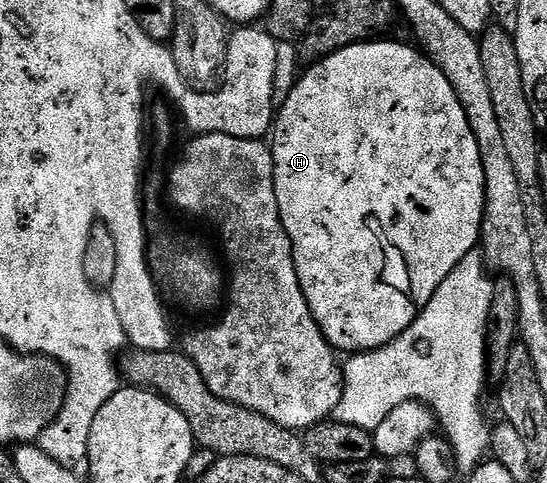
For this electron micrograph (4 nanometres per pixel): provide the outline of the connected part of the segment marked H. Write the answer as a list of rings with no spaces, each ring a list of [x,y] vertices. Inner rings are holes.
[[[377,38],[339,48],[334,54],[319,60],[305,71],[308,72],[305,76],[303,73],[297,79],[286,102],[279,105],[270,129],[274,190],[282,226],[292,243],[298,282],[322,334],[340,354],[369,352],[398,338],[398,334],[411,326],[426,302],[434,298],[434,290],[446,282],[454,266],[458,266],[466,254],[477,251],[480,242],[480,227],[484,221],[484,167],[480,147],[470,130],[466,110],[462,110],[462,102],[458,102],[458,94],[454,94],[454,86],[450,86],[446,74],[442,74],[442,70],[438,70],[423,51],[409,44],[395,44],[392,38]]]

